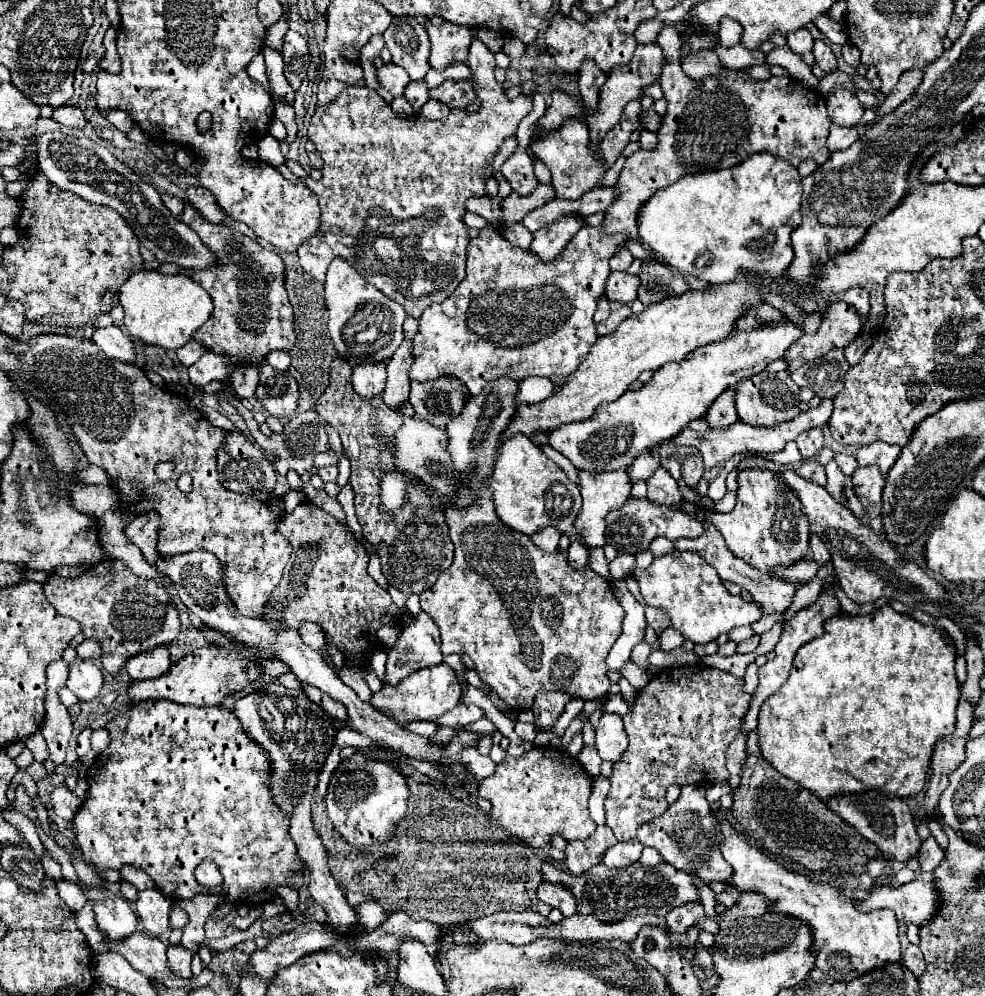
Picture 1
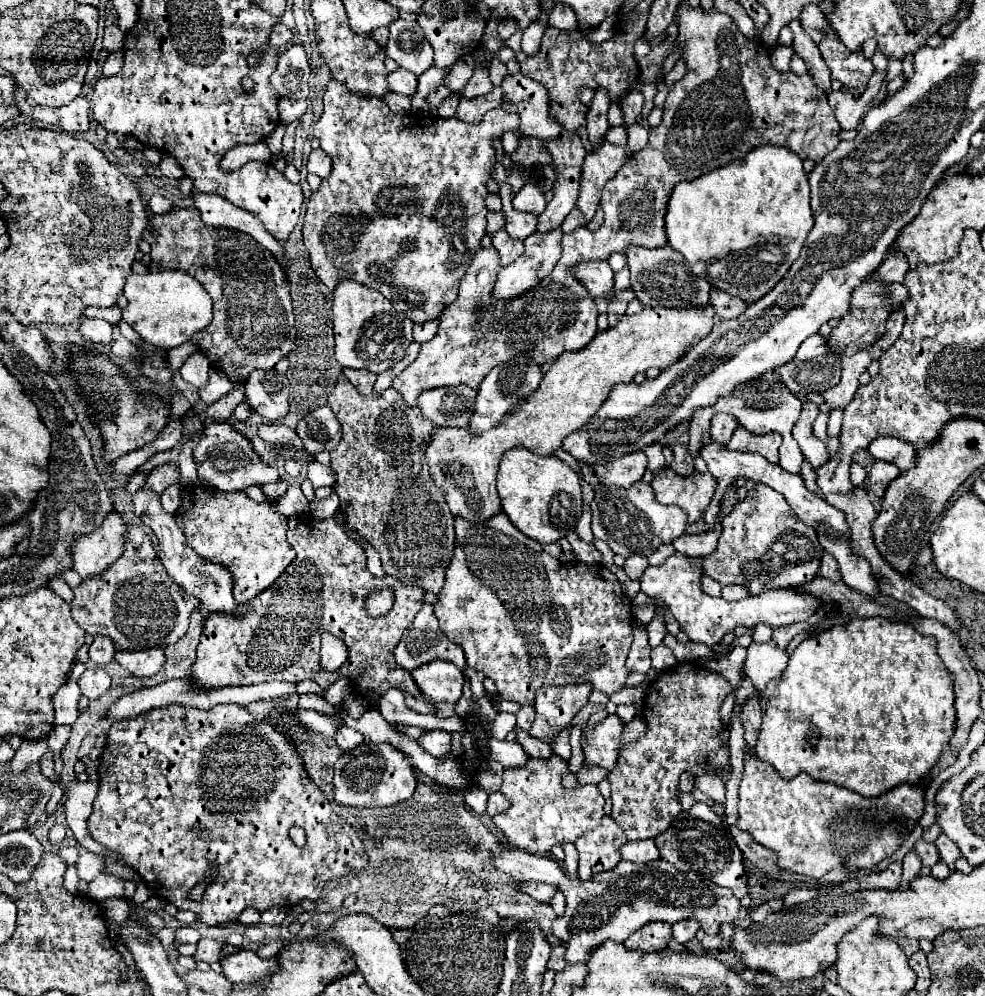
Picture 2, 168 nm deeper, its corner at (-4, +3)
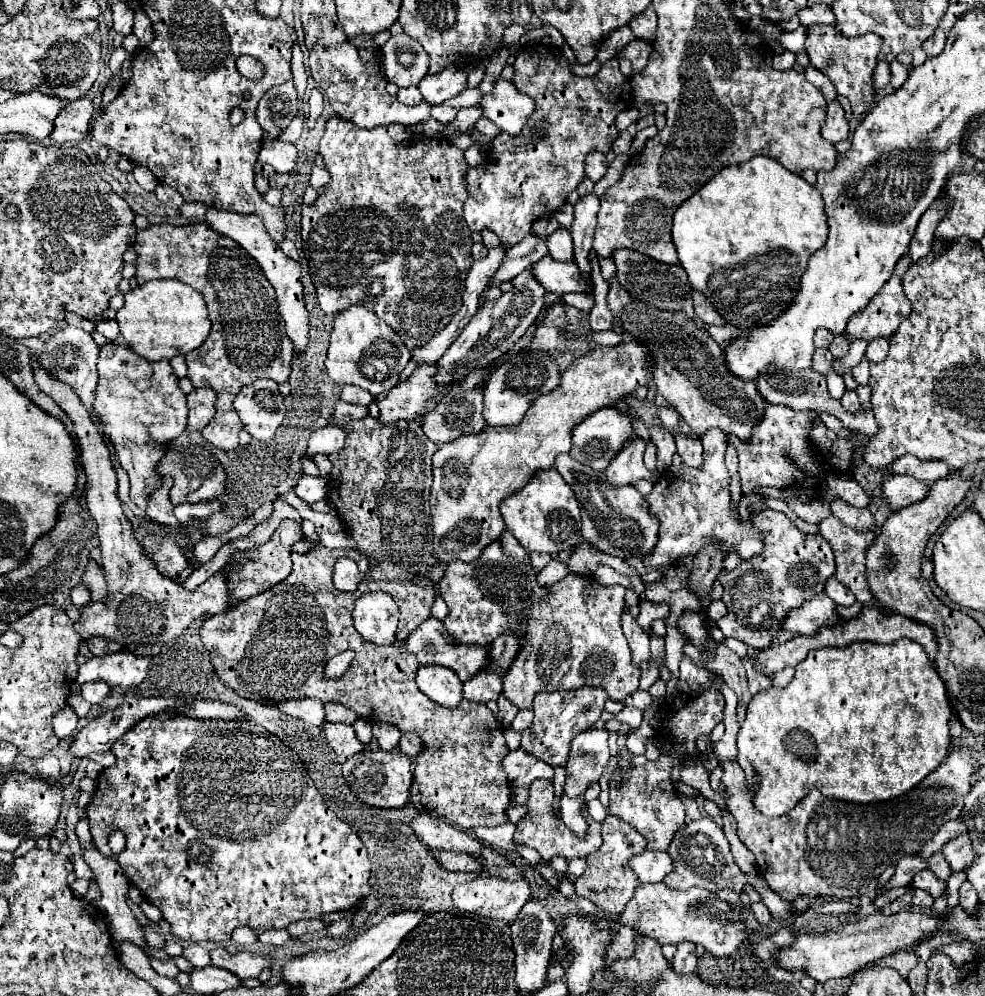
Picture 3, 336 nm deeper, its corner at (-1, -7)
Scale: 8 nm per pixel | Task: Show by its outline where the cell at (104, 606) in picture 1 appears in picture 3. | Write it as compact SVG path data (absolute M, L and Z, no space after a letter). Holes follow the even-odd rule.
M30 353L30 367L34 371L34 381L38 383L38 387L48 393L56 401L56 405L74 421L74 429L82 445L82 465L88 475L86 501L94 521L98 523L108 599L96 603L90 601L88 605L84 605L80 609L80 619L74 623L74 631L82 639L104 637L120 643L122 649L130 651L132 655L154 657L160 653L160 647L182 635L190 621L222 613L228 609L228 605L232 605L226 591L226 579L222 573L216 573L194 591L188 591L182 585L178 587L170 579L164 579L182 573L182 569L186 567L184 553L172 539L156 539L154 535L148 535L142 541L136 539L134 527L124 515L122 503L116 493L116 471L110 463L108 447L100 437L96 425L92 423L86 407L82 405L78 395L74 395L74 389L68 383L50 379L50 375L46 375L42 367L38 367L36 353ZM142 547L146 553L142 551ZM146 555L156 563L158 569L154 567L154 563L150 563L150 559L146 559ZM158 571L162 575L158 575Z

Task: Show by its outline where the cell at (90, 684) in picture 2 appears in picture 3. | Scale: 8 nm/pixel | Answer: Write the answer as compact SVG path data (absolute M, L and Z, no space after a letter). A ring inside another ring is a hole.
M92 681L92 683L86 683L82 685L82 697L92 703L92 705L98 705L102 703L102 699L110 693L110 685L104 683L104 681Z

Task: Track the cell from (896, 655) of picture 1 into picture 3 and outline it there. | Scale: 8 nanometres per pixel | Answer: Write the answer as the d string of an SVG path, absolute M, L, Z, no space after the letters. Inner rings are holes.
M900 639L898 643L892 645L882 645L882 643L852 643L846 647L824 647L818 651L810 651L810 655L796 665L796 675L794 679L784 687L770 687L766 691L760 691L758 695L752 697L748 705L746 719L740 723L738 731L738 763L746 771L748 779L752 775L758 775L760 789L754 795L754 805L758 811L762 811L768 817L778 817L790 811L804 795L810 793L810 789L820 789L822 795L834 797L840 801L852 801L852 803L876 803L876 801L888 801L894 797L900 797L914 789L928 773L932 773L948 755L948 745L950 745L950 723L952 709L948 703L946 687L942 687L942 679L936 673L936 669L930 665L926 651L918 647L918 643L910 639Z

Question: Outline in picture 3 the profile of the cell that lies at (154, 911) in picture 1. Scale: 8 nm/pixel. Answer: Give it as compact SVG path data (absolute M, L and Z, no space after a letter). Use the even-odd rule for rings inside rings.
M192 943L190 947L184 949L182 957L186 957L194 967L206 967L210 965L210 955L208 955L208 949L200 943Z

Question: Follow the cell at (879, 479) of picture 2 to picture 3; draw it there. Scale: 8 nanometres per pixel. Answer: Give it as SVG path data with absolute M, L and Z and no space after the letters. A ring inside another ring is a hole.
M886 475L882 481L882 495L892 511L920 501L928 493L928 483L910 475Z

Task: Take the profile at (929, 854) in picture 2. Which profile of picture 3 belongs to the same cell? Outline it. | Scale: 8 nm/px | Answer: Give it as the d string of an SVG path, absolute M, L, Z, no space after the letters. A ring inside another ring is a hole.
M936 853L936 855L930 857L930 861L928 861L928 869L930 869L938 879L942 879L942 881L948 881L948 877L952 875L950 865L946 863L946 859L944 859L940 853Z

